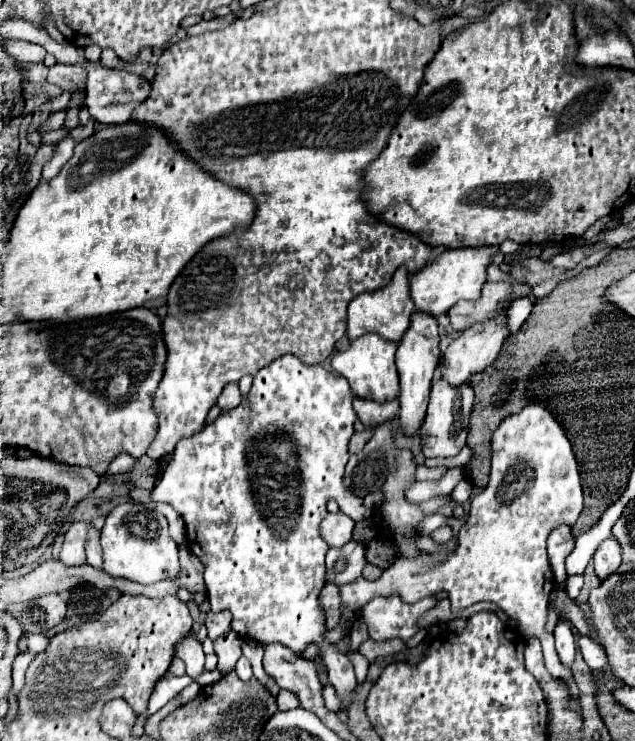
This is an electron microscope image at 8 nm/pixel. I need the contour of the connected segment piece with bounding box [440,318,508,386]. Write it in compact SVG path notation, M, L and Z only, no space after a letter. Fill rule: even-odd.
M498 318L498 322L482 322L478 326L472 326L468 330L464 330L448 346L448 350L442 356L442 364L440 364L442 378L450 386L462 386L462 384L466 384L474 374L478 374L480 370L484 370L486 366L490 366L496 360L496 356L498 356L498 352L502 348L502 342L506 340L506 336L508 336L506 318Z

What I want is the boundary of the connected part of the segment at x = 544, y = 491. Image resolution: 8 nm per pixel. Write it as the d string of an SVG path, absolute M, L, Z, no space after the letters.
M530 404L526 406L526 410L502 420L502 424L492 436L490 482L482 494L472 498L470 516L458 532L458 542L460 542L458 550L454 554L426 554L426 558L420 558L418 562L410 562L402 558L402 560L396 560L390 568L386 568L378 580L366 580L364 576L360 576L350 584L340 586L340 600L342 600L340 612L360 610L374 594L390 594L390 590L398 590L404 602L418 602L424 596L444 590L448 592L453 612L460 612L476 602L492 602L502 612L506 612L508 618L518 620L518 626L524 638L534 636L542 642L544 662L550 674L554 674L554 678L562 678L568 686L574 686L574 694L578 694L578 688L572 680L572 672L564 670L554 650L554 634L546 632L548 596L552 594L552 588L556 582L546 554L546 540L554 528L562 524L572 526L578 520L580 512L582 512L582 484L580 484L580 472L578 472L572 446L564 430L560 428L560 424L554 420L554 416L544 406Z

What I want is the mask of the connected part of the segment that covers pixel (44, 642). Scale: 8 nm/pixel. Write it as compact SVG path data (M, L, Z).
M25 632L24 634L27 636L28 648L30 648L30 652L32 652L34 656L38 656L38 654L42 654L42 652L46 650L46 646L48 646L48 638L46 638L44 634L30 632Z

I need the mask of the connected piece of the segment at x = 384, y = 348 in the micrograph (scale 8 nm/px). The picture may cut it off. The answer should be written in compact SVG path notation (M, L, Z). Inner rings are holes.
M368 332L364 336L360 336L358 340L354 340L348 350L338 352L332 358L332 368L336 372L340 372L348 384L354 396L358 398L366 398L366 400L374 400L374 402L390 402L394 398L398 398L398 374L396 374L396 366L394 366L394 354L396 354L398 344L380 338L374 332Z

